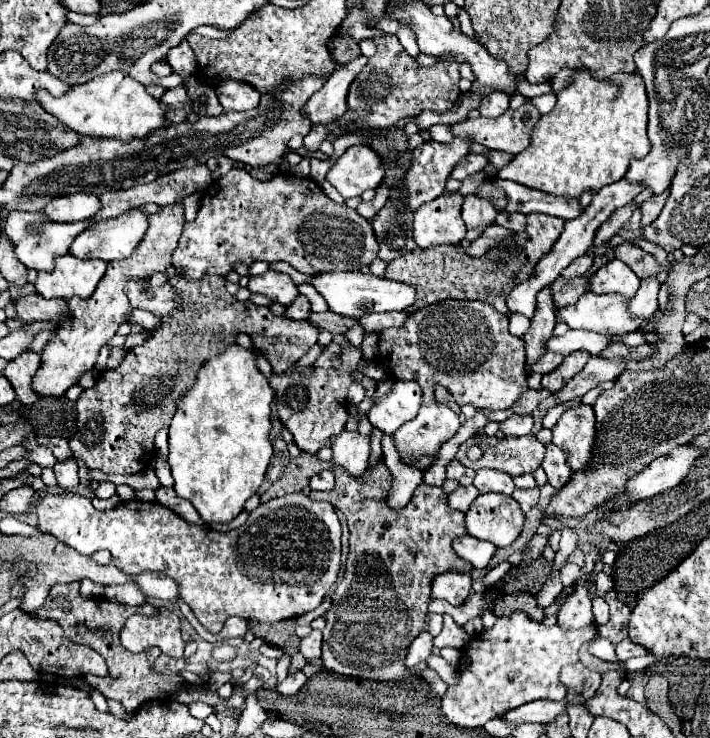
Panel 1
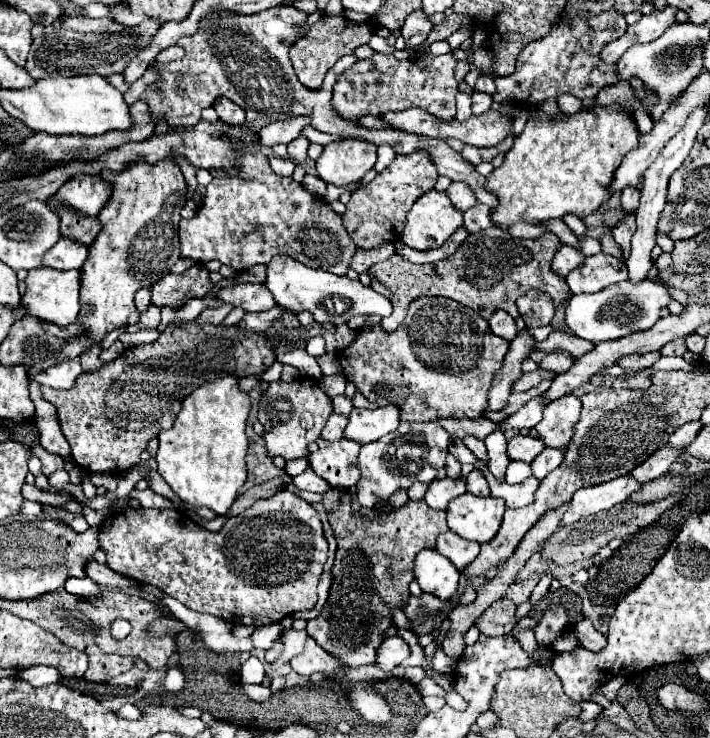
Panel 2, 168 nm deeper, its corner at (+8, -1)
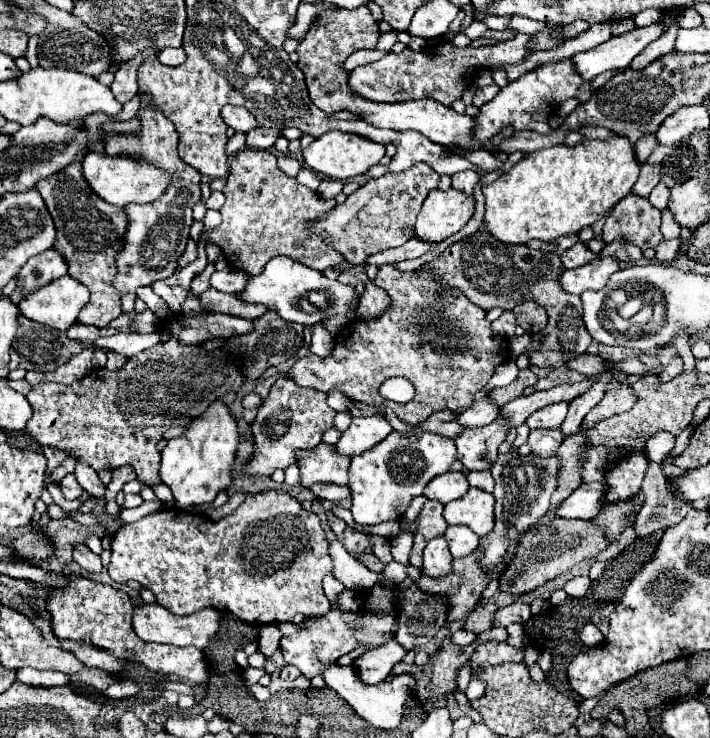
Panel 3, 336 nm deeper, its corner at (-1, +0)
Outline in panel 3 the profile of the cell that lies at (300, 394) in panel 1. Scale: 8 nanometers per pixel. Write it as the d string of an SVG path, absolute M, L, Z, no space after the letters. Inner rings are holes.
M278 377L278 381L270 387L268 397L256 411L256 419L252 421L254 435L254 451L250 461L242 467L242 473L256 477L270 477L276 469L286 469L294 463L296 449L312 449L322 441L322 433L332 427L336 411L328 407L326 393L316 389L302 389L294 385L288 377Z

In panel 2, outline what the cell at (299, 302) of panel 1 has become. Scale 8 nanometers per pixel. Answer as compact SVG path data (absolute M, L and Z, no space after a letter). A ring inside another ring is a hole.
M279 304L267 312L249 312L243 316L239 326L253 330L253 332L265 332L269 326L273 326L273 322L277 322L281 318L283 312L285 312L285 308Z

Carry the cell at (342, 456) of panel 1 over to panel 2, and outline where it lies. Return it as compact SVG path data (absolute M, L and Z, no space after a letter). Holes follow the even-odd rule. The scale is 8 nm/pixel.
M319 438L309 444L309 464L333 488L351 488L359 482L361 472L357 466L359 442L341 438L335 442Z

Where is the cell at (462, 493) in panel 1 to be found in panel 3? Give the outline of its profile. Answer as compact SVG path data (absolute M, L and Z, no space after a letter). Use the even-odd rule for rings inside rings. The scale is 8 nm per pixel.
M446 471L446 473L434 477L434 481L430 481L430 485L426 485L424 497L436 499L442 505L446 505L448 501L454 501L454 499L462 497L468 491L468 487L470 485L468 485L464 473Z

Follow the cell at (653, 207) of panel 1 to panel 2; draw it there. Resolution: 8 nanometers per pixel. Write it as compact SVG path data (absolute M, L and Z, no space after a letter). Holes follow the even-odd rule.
M631 212L631 214L627 214L621 222L617 222L617 226L613 228L613 238L615 238L615 242L619 244L619 246L623 246L623 254L625 254L625 258L627 258L627 252L629 252L629 242L631 242L631 236L633 236L633 232L635 232L635 226L637 222L635 222L635 212Z

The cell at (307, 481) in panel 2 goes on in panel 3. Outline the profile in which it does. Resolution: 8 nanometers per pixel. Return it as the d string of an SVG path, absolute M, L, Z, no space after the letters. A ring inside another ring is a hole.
M314 483L310 487L310 491L320 497L320 499L326 499L326 501L332 501L332 503L338 503L346 497L350 497L350 489L348 485L334 485L334 483Z

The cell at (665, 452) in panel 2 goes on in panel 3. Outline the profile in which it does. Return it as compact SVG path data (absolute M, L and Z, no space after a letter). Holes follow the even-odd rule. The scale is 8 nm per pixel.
M630 453L626 459L616 461L608 471L604 483L608 485L606 489L606 501L626 501L630 495L638 493L644 471L648 467L648 455L644 453Z

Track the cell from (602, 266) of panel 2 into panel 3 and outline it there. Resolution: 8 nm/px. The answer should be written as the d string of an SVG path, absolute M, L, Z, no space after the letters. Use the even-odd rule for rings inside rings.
M594 259L592 263L580 267L580 269L570 269L570 271L564 271L558 279L562 291L566 293L572 293L572 295L580 295L582 291L586 289L602 289L606 285L606 281L610 279L612 273L616 273L620 269L618 261L616 259Z

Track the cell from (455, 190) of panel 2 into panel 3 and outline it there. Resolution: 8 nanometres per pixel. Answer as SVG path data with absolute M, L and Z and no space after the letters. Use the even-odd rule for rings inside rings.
M462 171L452 175L452 187L464 193L472 193L472 187L480 181L480 175L476 171Z

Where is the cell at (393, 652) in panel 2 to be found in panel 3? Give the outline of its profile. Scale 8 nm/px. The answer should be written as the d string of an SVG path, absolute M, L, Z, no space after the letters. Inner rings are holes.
M392 639L390 643L382 645L382 649L368 649L360 657L354 659L352 667L356 669L356 675L366 685L376 685L386 679L394 663L398 663L404 657L404 649Z

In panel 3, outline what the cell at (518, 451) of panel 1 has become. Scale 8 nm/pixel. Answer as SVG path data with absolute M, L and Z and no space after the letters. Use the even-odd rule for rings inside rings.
M534 429L528 435L528 445L538 457L552 457L556 455L562 439L562 429Z

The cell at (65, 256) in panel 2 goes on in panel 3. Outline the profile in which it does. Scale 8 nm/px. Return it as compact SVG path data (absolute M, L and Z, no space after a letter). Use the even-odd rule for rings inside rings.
M48 249L46 253L30 257L22 269L16 273L18 289L22 291L22 297L28 297L34 293L34 289L40 289L42 285L48 285L54 279L60 279L68 273L66 261L62 261L62 255L54 249Z

